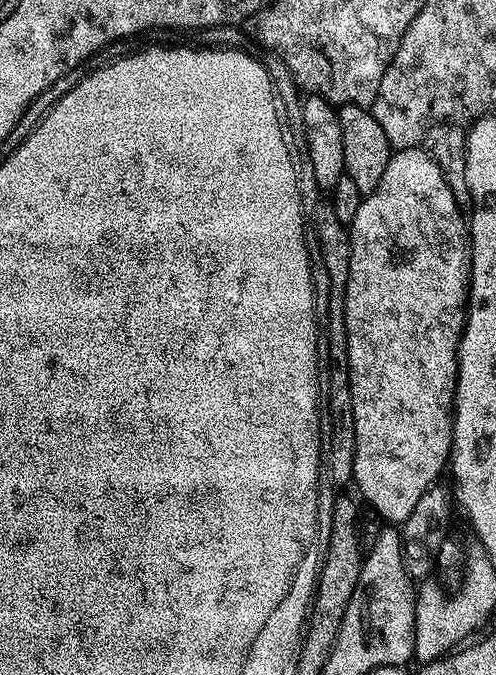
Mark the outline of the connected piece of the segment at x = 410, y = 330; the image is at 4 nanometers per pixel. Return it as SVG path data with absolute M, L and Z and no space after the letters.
M401 148L393 151L390 162L386 162L382 182L378 182L375 192L361 199L358 214L354 214L354 222L350 225L350 235L352 253L350 254L350 274L344 291L344 325L348 339L348 377L350 378L354 434L356 435L352 479L355 487L360 487L365 505L368 503L384 519L384 522L392 526L400 526L403 525L406 518L410 518L410 514L414 514L414 506L418 506L418 498L422 498L429 492L433 487L432 483L443 472L445 475L450 464L458 350L460 349L460 336L464 332L468 286L472 275L470 228L466 223L465 213L456 204L454 194L435 158L420 148Z

